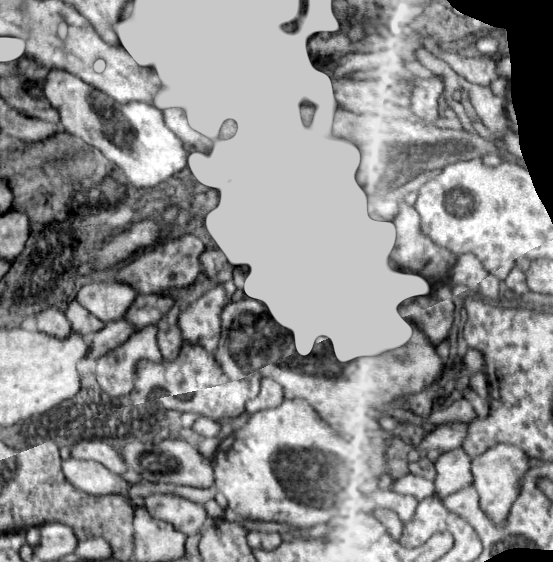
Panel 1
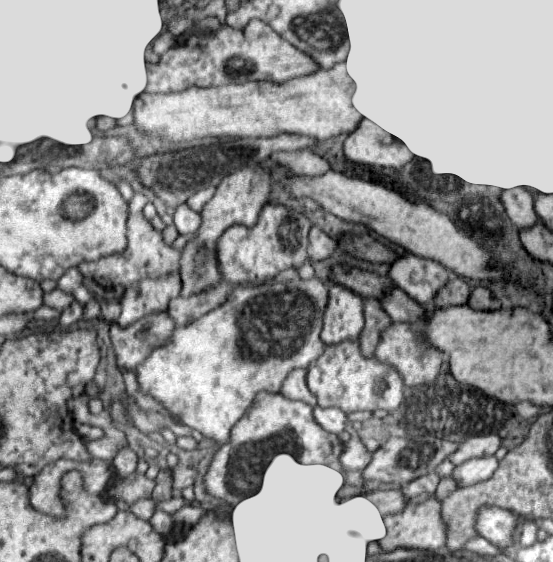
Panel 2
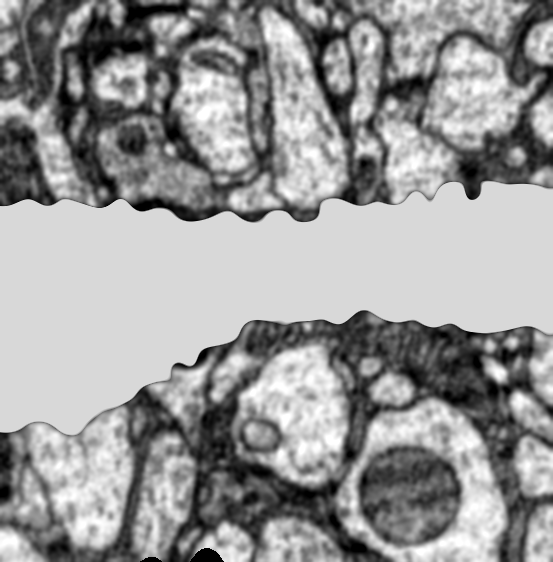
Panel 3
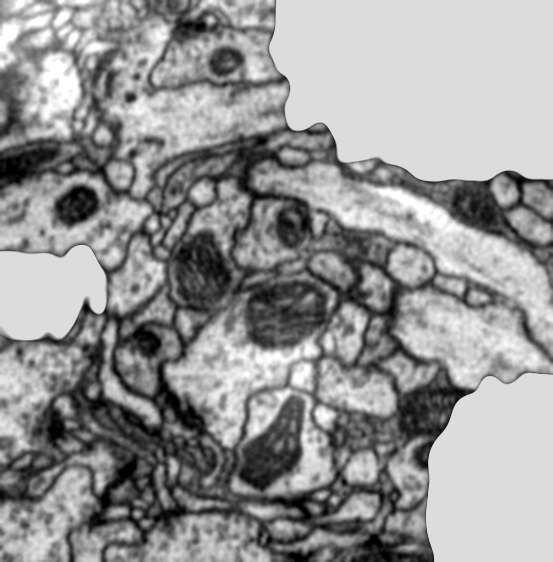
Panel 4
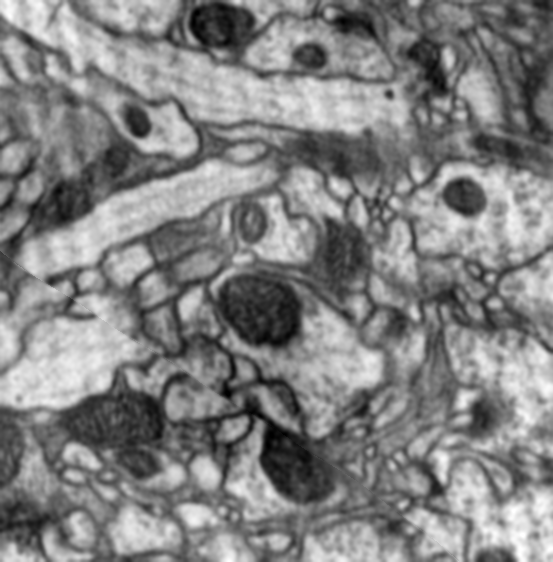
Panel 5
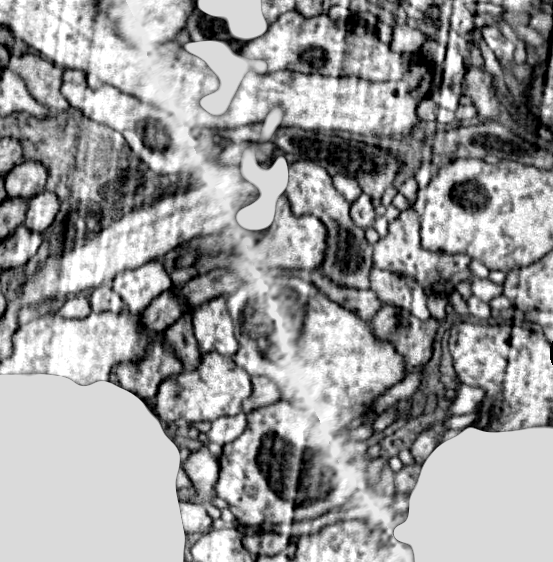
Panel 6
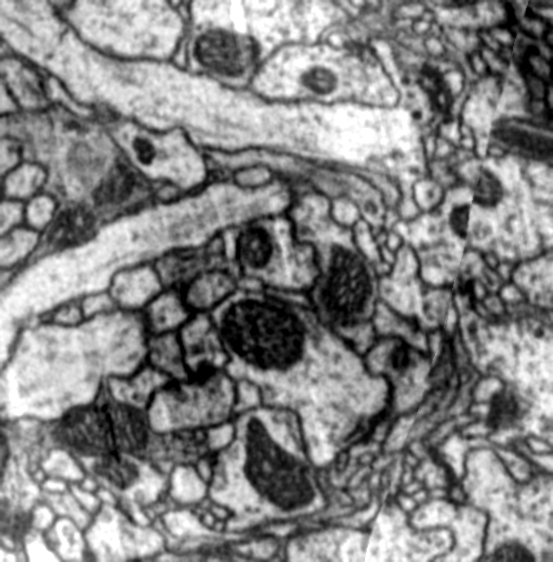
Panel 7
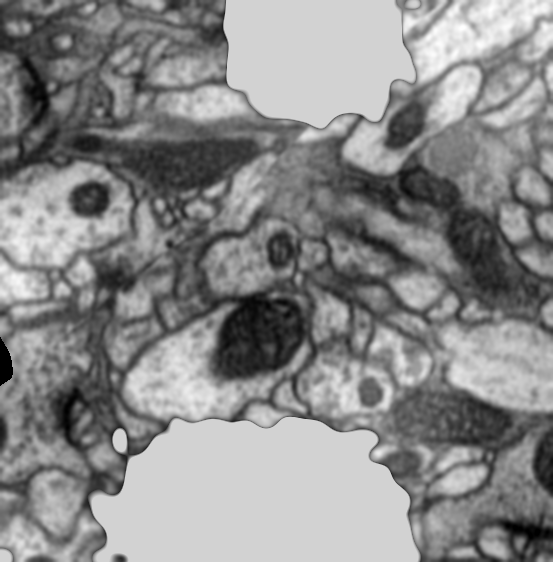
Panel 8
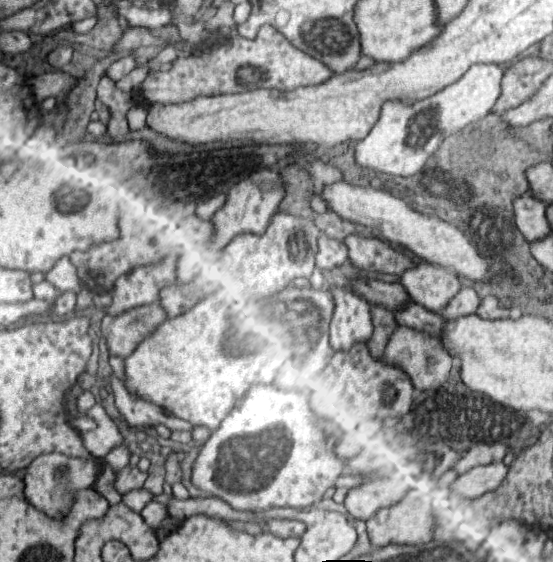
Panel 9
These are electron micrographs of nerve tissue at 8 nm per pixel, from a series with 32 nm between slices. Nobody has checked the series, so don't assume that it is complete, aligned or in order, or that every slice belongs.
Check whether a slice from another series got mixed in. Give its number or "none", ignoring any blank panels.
3

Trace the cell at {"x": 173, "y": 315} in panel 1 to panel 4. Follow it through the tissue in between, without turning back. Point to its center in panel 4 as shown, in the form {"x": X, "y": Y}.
{"x": 377, "y": 343}

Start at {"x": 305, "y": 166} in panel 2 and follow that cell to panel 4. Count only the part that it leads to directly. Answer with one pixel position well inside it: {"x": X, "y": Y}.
{"x": 289, "y": 157}

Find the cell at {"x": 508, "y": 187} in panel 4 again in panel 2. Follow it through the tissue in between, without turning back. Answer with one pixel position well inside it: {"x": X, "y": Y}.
{"x": 518, "y": 203}

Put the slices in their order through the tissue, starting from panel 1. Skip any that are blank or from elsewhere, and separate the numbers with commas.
1, 8, 9, 2, 6, 5, 7, 4

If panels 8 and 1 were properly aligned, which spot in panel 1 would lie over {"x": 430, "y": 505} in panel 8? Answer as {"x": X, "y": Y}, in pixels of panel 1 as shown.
{"x": 124, "y": 502}

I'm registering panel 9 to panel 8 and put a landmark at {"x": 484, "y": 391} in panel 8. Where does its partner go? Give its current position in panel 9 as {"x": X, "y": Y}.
{"x": 503, "y": 390}

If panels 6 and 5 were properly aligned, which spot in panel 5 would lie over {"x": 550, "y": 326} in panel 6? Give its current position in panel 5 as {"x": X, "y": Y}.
{"x": 544, "y": 327}

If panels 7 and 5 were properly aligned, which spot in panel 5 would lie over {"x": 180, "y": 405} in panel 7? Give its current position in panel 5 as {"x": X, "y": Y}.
{"x": 196, "y": 396}

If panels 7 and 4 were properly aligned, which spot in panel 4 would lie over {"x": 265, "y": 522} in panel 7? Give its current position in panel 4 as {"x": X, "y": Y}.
{"x": 282, "y": 504}

